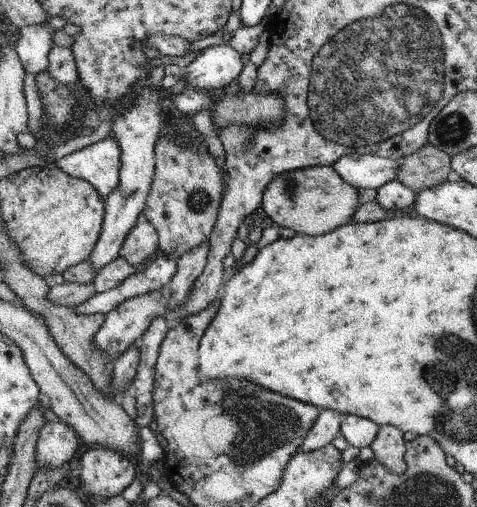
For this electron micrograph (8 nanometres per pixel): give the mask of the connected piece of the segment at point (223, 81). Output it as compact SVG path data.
M228 43L226 45L220 44L208 47L204 52L198 52L197 56L192 62L188 62L188 66L184 71L183 80L186 84L193 88L200 88L200 90L218 90L218 88L226 88L233 80L235 80L245 69L242 64L241 54L238 54Z

